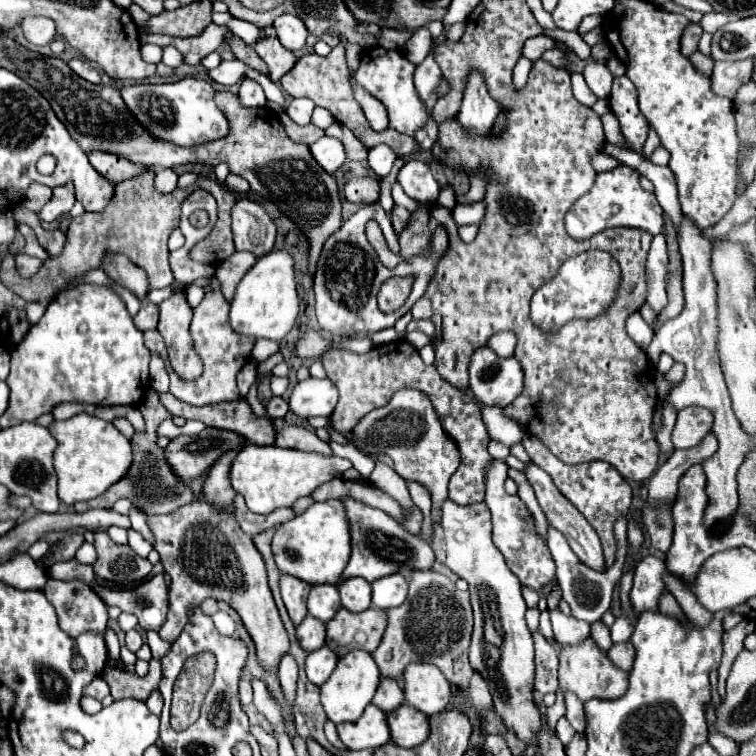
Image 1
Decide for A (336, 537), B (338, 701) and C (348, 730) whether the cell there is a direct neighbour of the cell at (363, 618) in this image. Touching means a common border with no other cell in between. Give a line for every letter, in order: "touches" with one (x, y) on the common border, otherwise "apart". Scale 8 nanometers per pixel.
A: apart
B: touches (355, 648)
C: apart

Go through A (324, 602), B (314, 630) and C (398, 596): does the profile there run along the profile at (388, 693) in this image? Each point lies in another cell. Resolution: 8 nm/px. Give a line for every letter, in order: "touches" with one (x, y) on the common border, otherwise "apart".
A: apart
B: apart
C: apart

